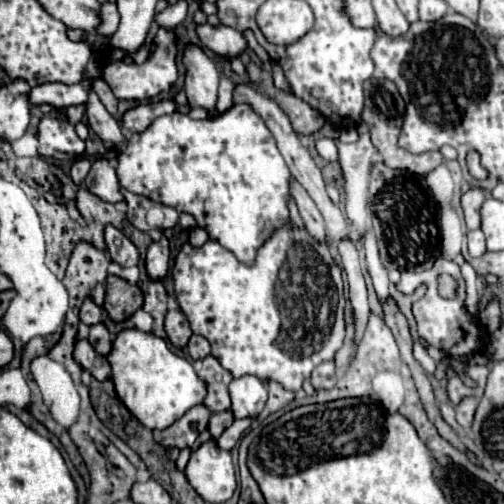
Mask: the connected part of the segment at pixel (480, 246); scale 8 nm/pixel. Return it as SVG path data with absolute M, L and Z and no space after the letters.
M482 230L468 232L468 250L470 250L470 256L474 258L486 252L486 236L482 234Z

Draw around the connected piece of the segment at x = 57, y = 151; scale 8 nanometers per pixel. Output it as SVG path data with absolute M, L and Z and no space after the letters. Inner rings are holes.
M44 116L38 126L38 140L38 154L44 158L78 158L84 152L84 142L78 142L74 126L60 118Z

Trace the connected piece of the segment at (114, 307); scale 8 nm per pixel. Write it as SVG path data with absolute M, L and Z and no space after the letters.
M108 276L106 278L106 300L104 300L104 310L114 322L128 320L144 302L144 294L138 286L128 284L124 278L118 276Z

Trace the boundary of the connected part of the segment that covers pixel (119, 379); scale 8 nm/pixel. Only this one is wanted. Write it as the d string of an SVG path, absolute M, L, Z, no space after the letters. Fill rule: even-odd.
M136 328L122 330L112 344L108 362L112 366L112 380L120 400L150 430L172 426L192 406L202 404L206 398L206 382L198 378L194 366L186 358L176 356L166 340L154 334Z

